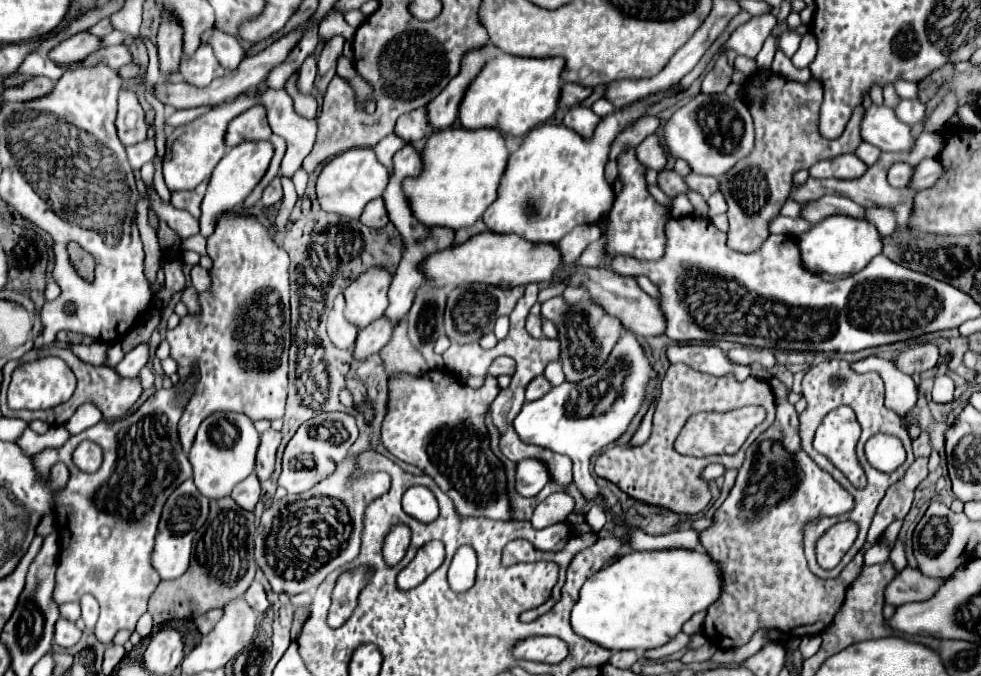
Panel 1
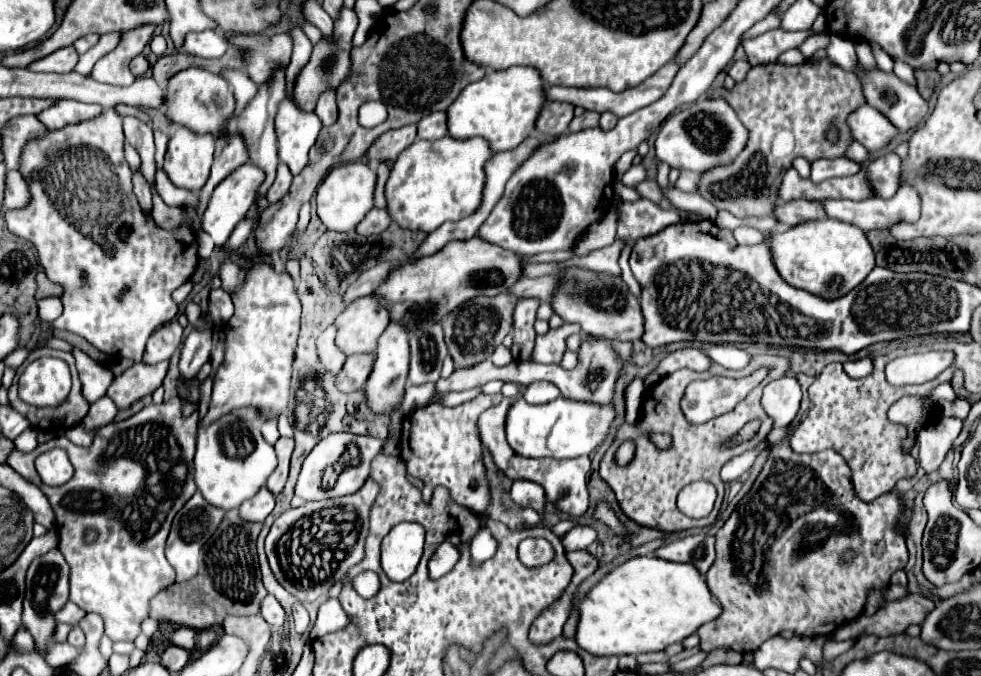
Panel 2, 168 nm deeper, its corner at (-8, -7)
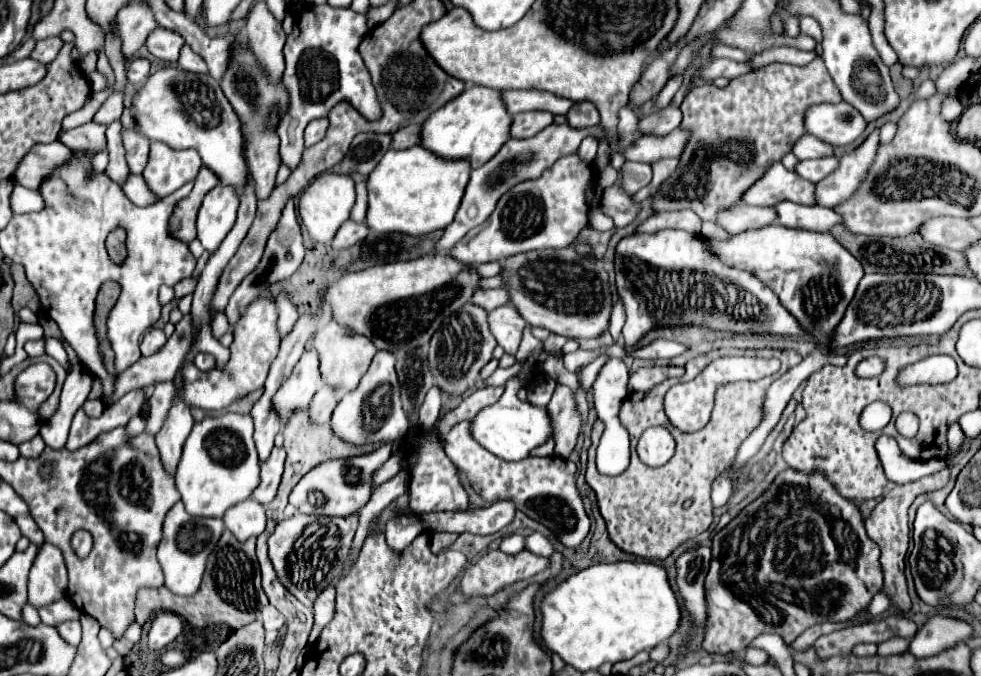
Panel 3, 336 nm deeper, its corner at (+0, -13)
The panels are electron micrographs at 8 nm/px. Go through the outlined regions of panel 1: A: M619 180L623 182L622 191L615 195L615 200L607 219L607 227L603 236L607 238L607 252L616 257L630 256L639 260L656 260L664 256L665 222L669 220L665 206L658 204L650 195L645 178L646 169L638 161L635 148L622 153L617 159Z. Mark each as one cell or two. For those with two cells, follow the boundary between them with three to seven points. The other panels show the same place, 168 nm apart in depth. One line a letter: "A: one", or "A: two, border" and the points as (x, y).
A: one

